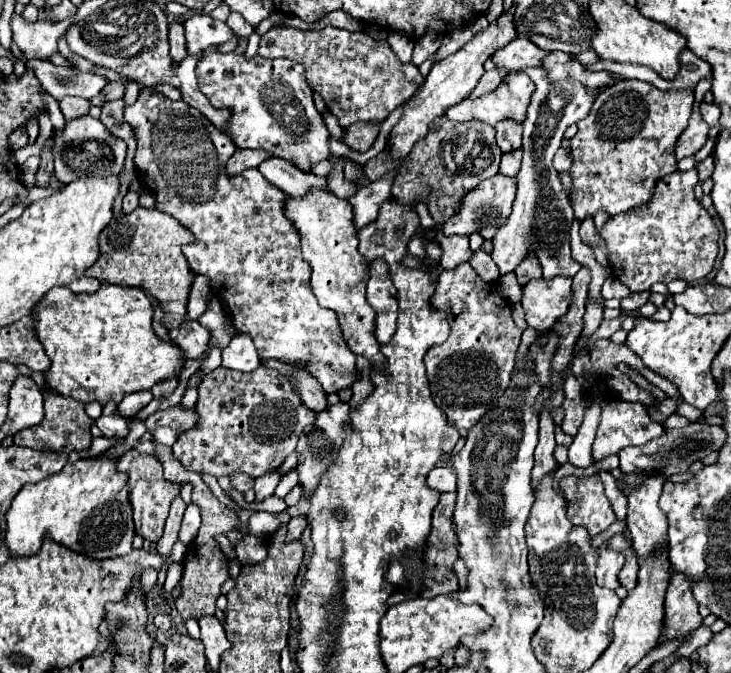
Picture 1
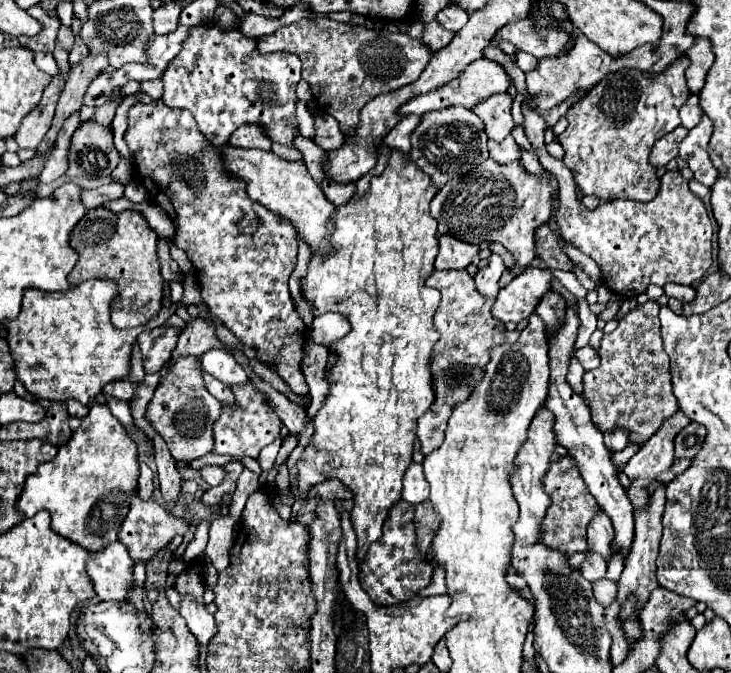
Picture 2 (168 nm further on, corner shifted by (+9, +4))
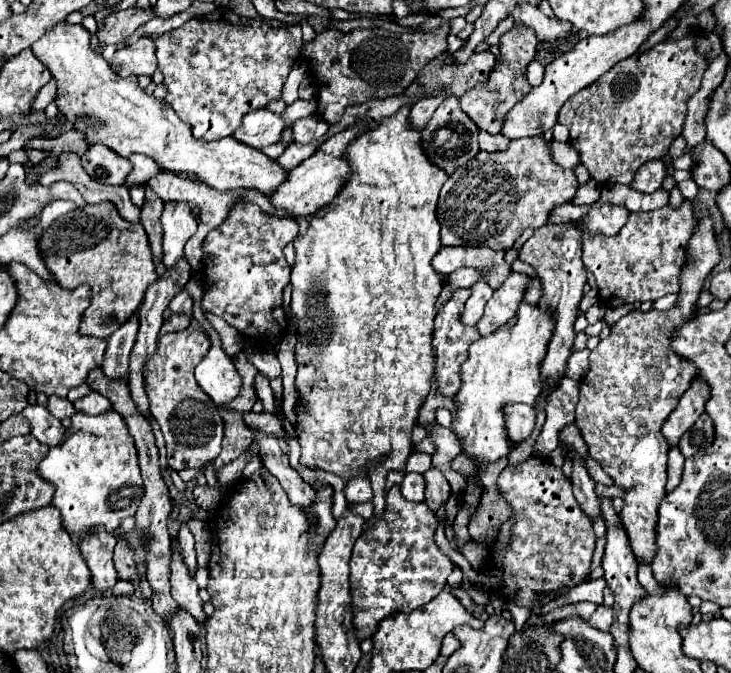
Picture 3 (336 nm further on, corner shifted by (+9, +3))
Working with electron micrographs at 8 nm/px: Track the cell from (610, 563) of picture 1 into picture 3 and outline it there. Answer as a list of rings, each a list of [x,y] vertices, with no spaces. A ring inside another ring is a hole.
[[[564,452],[568,458],[574,460],[574,472],[572,472],[572,484],[574,484],[574,496],[582,508],[582,512],[590,518],[602,518],[600,512],[600,500],[596,496],[596,482],[590,478],[588,470],[584,464],[580,464],[580,460],[576,460],[576,456],[572,456],[572,452]]]

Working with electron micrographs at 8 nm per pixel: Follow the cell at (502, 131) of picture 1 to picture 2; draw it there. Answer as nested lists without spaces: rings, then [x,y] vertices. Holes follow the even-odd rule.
[[[510,93],[506,95],[490,95],[488,99],[476,103],[476,107],[472,107],[472,111],[484,121],[486,125],[486,135],[490,139],[504,139],[506,135],[510,135],[514,121],[510,115],[510,105],[512,105],[512,97]]]

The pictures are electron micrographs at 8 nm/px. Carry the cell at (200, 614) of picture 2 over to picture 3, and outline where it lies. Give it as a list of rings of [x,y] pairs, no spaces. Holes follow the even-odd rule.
[[[174,540],[172,544],[172,576],[170,576],[170,584],[172,584],[172,598],[178,602],[178,606],[186,612],[190,612],[198,624],[204,624],[208,620],[208,616],[202,610],[202,600],[198,596],[198,586],[194,582],[194,578],[190,578],[186,566],[182,564],[182,556],[178,550],[178,544]]]

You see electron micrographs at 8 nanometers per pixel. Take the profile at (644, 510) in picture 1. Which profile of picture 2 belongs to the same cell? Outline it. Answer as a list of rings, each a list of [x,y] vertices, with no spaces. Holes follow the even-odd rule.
[[[678,411],[668,417],[662,427],[650,437],[650,441],[626,463],[624,473],[630,477],[632,487],[628,499],[636,509],[648,505],[650,493],[646,487],[654,481],[660,471],[666,471],[674,461],[674,437],[690,423],[690,419]]]

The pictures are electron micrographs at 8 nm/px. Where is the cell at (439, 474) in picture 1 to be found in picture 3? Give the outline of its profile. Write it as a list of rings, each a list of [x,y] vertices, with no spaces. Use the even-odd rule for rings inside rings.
[[[410,472],[404,476],[404,482],[402,482],[402,496],[410,502],[422,502],[424,500],[424,490],[426,490],[426,480],[422,474],[416,474],[416,472]]]

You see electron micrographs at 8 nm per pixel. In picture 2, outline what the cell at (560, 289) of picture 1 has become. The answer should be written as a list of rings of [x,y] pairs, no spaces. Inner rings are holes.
[[[536,267],[524,269],[516,279],[512,279],[504,289],[500,289],[496,303],[492,305],[492,315],[500,323],[520,323],[534,313],[538,301],[550,291],[550,271]]]

